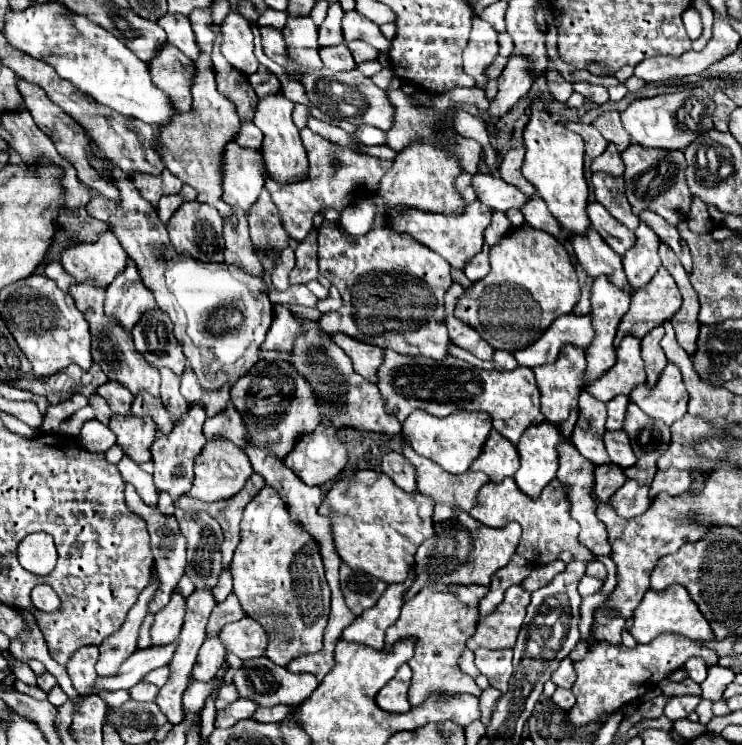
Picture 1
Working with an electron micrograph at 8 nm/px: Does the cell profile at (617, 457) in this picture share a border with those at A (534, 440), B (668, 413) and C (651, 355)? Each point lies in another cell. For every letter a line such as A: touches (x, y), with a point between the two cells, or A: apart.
A: apart
B: apart
C: apart

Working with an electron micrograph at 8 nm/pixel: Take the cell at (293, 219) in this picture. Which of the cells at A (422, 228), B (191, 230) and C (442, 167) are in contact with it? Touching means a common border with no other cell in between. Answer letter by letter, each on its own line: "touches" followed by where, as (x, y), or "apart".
A: apart
B: apart
C: touches (381, 179)

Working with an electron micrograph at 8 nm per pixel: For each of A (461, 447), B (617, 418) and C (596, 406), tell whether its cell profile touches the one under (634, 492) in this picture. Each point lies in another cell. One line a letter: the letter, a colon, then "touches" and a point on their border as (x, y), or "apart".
A: apart
B: apart
C: apart

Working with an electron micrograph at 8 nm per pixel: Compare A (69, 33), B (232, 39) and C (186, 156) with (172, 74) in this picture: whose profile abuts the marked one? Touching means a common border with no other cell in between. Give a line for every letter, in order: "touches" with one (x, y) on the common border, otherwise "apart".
A: touches (159, 88)
B: apart
C: touches (189, 89)

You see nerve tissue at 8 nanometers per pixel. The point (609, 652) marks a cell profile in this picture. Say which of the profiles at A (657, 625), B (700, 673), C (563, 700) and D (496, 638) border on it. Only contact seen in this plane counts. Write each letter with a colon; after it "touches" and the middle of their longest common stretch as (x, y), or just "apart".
A: touches (676, 634)
B: touches (696, 657)
C: touches (574, 699)
D: apart

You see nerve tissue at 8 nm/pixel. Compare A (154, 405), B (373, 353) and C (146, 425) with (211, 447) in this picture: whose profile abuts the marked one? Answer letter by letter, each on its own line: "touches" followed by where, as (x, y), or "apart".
A: apart
B: apart
C: apart

